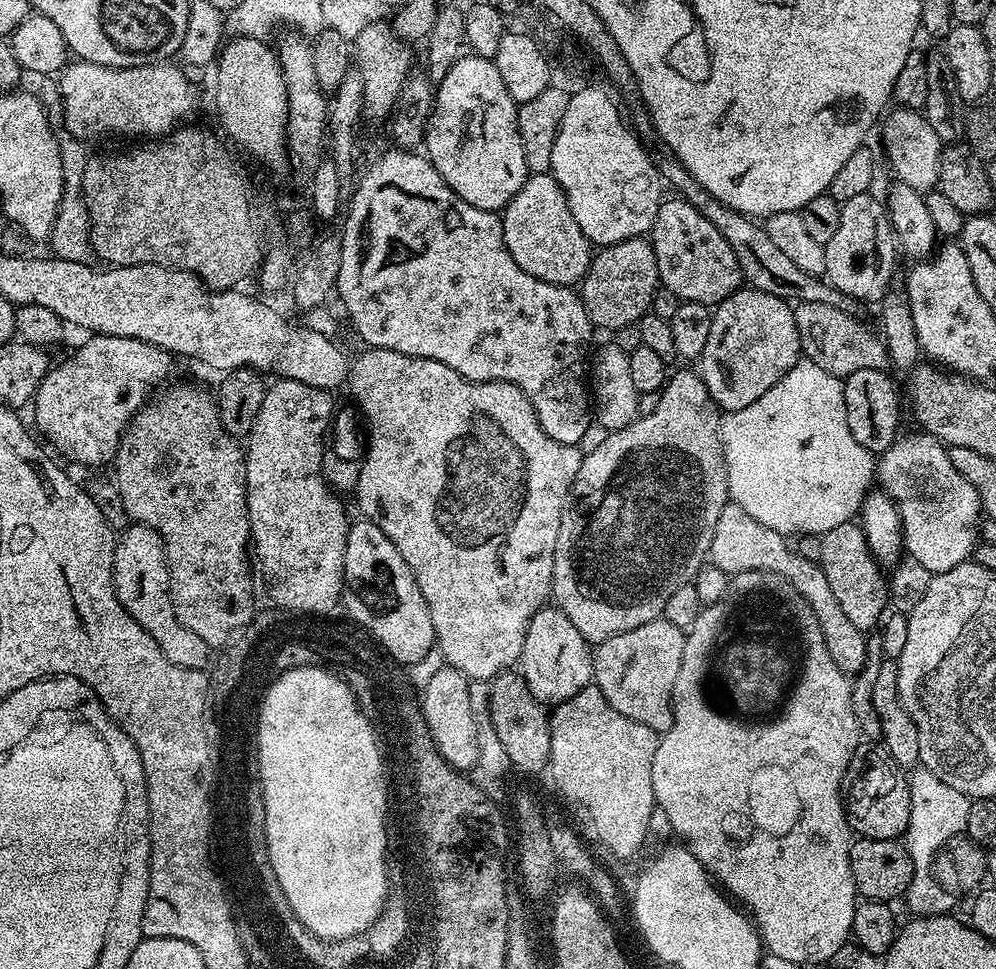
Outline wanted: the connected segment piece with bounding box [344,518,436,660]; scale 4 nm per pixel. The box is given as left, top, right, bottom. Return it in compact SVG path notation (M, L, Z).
M357 519L348 530L346 558L348 563L348 605L350 611L362 620L372 633L380 636L380 641L388 644L391 652L396 652L400 660L416 660L420 652L425 652L429 642L435 644L434 622L430 622L430 610L418 582L406 566L406 558L398 554L398 546L386 538L382 530L371 520Z

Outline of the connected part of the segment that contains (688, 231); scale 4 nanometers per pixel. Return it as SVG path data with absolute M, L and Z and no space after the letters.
M679 198L665 199L654 218L650 243L663 288L673 291L680 302L715 306L730 298L742 287L738 258L730 250L730 242L692 204Z

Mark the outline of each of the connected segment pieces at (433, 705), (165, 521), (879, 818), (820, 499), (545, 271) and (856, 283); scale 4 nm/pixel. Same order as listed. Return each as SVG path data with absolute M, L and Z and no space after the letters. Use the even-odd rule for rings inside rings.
M447 666L440 671L438 680L431 684L428 691L428 716L426 717L428 729L432 732L442 758L446 758L450 766L461 770L472 770L468 769L472 767L475 769L480 763L482 738L478 734L478 726L472 709L473 695L468 677L463 676L457 668Z
M176 384L173 388L165 387L159 394L153 395L145 403L144 407L133 416L120 440L120 448L116 451L114 465L116 464L116 484L114 490L122 498L122 506L126 510L129 521L150 526L162 538L164 543L164 553L168 559L168 581L170 582L170 594L172 595L172 605L174 614L178 622L186 630L198 634L198 638L206 636L212 641L212 636L228 636L228 630L234 628L240 618L248 618L258 612L256 606L256 596L252 593L252 572L248 569L248 556L250 560L250 533L248 530L248 483L246 482L246 452L241 441L235 436L231 436L222 424L218 400L204 388L199 388L196 384ZM214 600L242 600L242 616L228 616L230 606L220 604L214 606Z
M884 754L881 760L872 760L856 776L852 784L852 800L850 796L850 816L854 828L861 837L869 840L900 840L910 822L910 786L905 769L892 761L892 757Z
M807 358L799 360L792 369L779 380L758 402L750 402L737 412L727 413L720 421L720 441L724 443L724 464L728 468L728 494L731 503L742 506L754 522L762 522L762 526L770 526L779 536L792 538L795 532L805 532L808 536L819 538L825 532L834 530L834 526L842 526L857 519L860 503L874 484L874 456L858 442L854 442L854 434L850 434L850 426L846 422L846 402L844 401L844 381L839 376L822 370L822 366L814 366Z
M532 174L528 181L518 190L518 194L502 210L504 222L504 241L518 266L526 270L526 274L534 274L542 282L579 285L588 272L594 255L593 245L582 234L578 222L574 222L574 214L570 214L570 206L566 202L566 194L560 184L550 174Z
M872 192L858 194L858 198L850 198L845 204L840 205L840 217L838 218L838 231L834 238L824 245L824 257L826 266L824 276L829 284L834 285L846 298L852 296L856 300L873 300L879 302L890 290L888 284L892 275L896 272L896 256L898 257L898 245L896 233L892 231L892 219L888 216L888 210L883 199L875 200Z

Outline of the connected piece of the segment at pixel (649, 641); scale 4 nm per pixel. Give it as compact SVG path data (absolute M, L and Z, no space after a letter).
M661 618L638 626L638 630L626 630L626 634L606 638L595 645L592 654L594 686L602 690L606 702L610 702L618 714L626 714L626 718L650 726L657 734L668 732L672 725L672 695L674 682L678 682L678 666L682 666L685 635L685 629Z

